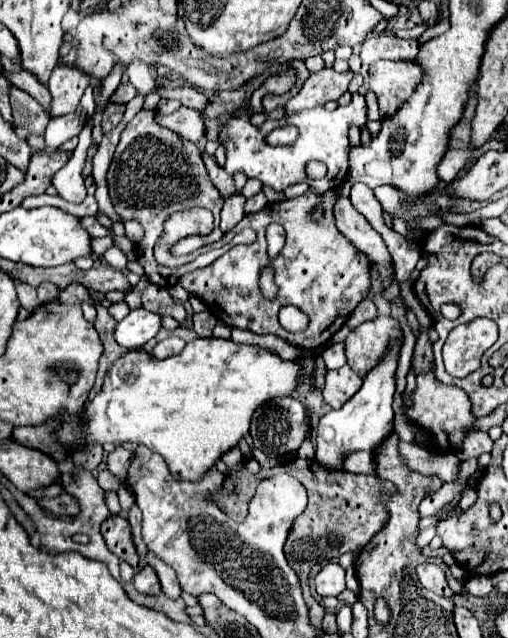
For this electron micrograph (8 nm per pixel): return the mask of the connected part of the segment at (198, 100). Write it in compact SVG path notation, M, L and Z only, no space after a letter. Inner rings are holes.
M184 85L184 87L178 87L178 89L160 89L160 95L162 99L176 99L182 103L182 105L188 105L188 107L194 107L198 111L202 111L202 107L206 107L206 99L208 95Z

